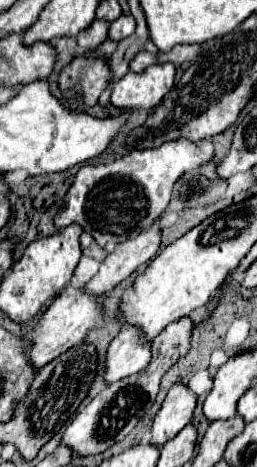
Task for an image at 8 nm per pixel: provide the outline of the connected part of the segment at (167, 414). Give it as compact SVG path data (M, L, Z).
M175 383L169 389L169 393L153 421L151 443L161 447L169 439L173 439L191 421L195 405L197 405L197 395L187 385Z

